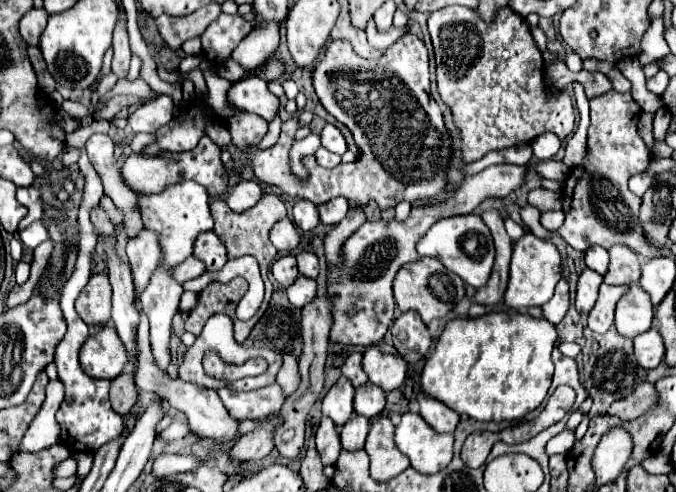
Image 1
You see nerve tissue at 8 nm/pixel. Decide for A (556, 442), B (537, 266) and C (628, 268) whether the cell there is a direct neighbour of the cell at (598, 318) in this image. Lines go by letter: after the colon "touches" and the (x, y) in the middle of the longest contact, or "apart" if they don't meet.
A: apart
B: apart
C: touches (615, 285)

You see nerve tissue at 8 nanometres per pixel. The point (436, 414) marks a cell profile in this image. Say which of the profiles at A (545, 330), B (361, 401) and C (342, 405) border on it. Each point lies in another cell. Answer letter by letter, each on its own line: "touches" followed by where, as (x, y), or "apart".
A: touches (440, 401)
B: apart
C: apart

